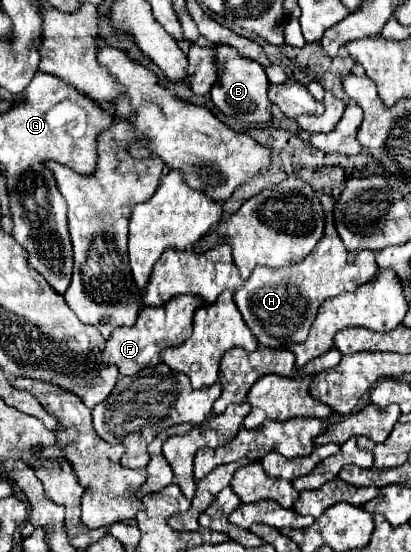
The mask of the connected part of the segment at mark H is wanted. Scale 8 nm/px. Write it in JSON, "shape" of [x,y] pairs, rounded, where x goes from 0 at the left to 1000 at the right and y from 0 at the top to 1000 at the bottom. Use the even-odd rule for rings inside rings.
{"shape":[[[781,353],[781,371],[791,379],[791,422],[766,444],[762,458],[723,480],[693,487],[625,484],[611,502],[591,513],[582,527],[567,531],[567,545],[591,571],[591,582],[625,611],[635,629],[693,629],[703,621],[737,621],[752,607],[752,592],[766,578],[776,553],[815,534],[864,527],[883,513],[903,509],[917,495],[912,462],[888,455],[849,480],[839,476],[839,444],[810,415],[810,357]]]}

